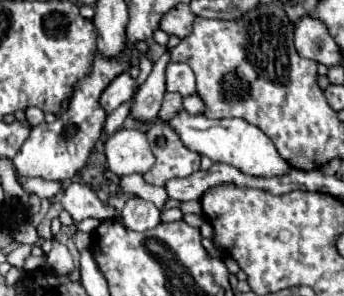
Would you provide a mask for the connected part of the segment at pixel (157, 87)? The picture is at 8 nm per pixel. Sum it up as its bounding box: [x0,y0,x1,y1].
[131,50,171,124]

